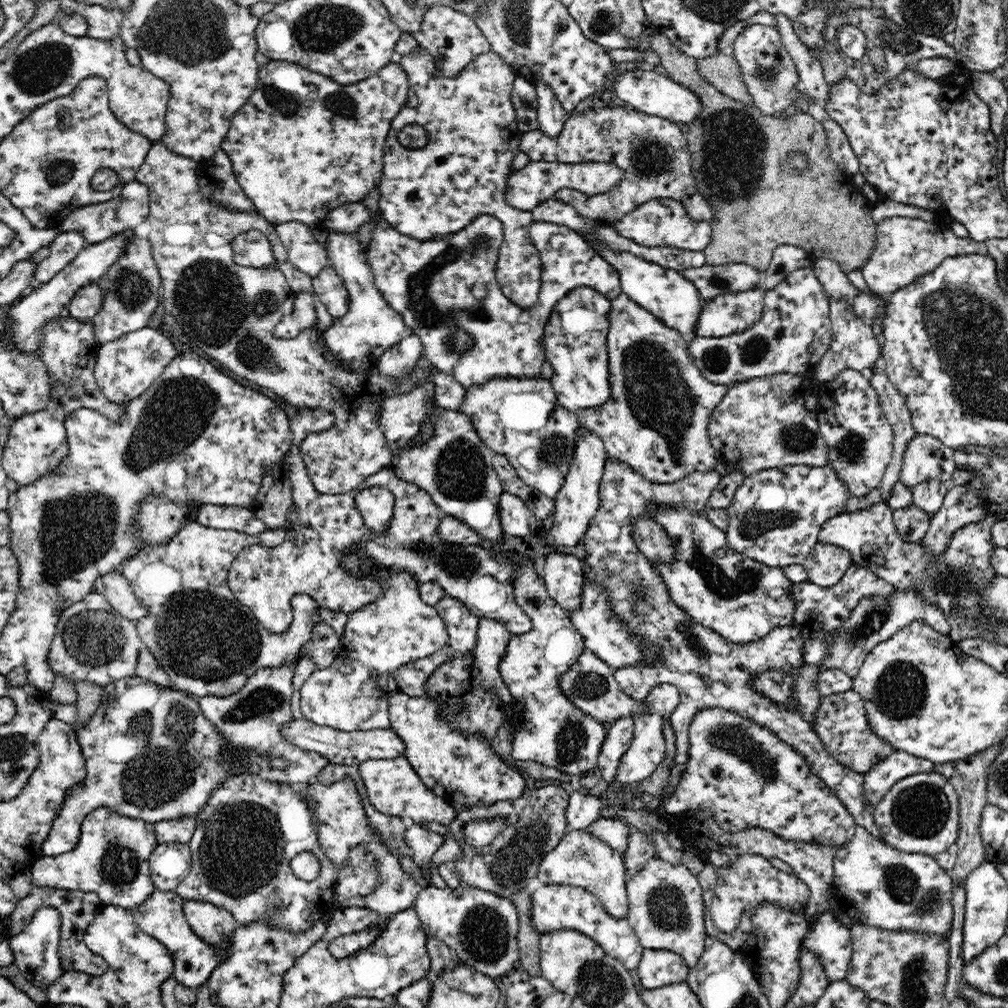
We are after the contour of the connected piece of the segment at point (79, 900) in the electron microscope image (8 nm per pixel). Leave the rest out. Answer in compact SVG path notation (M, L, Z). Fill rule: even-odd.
M33 886L28 897L21 898L17 901L16 908L12 915L8 917L11 928L10 934L21 933L26 929L36 911L42 906L53 906L60 911L62 917L62 928L60 929L59 953L60 963L64 972L80 971L92 976L100 976L108 971L109 964L99 954L92 952L83 942L83 936L86 929L104 910L104 904L95 892L82 892L80 890L58 890L48 888L47 886Z

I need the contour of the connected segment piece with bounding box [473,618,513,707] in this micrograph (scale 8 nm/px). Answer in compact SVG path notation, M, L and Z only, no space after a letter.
M494 619L479 620L476 644L473 648L474 662L480 671L482 685L492 689L504 706L512 707L513 696L501 679L499 662L505 655L505 648L512 636L508 627Z

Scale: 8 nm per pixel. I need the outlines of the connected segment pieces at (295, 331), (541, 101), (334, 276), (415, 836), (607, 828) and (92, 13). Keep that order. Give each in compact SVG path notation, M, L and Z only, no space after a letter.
M308 292L297 293L294 298L294 312L284 316L275 327L274 337L281 340L295 338L305 329L313 328L317 324L314 296Z
M538 82L535 85L535 90L538 100L538 129L548 137L557 137L565 121L569 119L570 111L564 110L547 84Z
M331 264L313 276L311 283L316 296L334 320L346 316L349 310L349 292Z
M407 821L404 841L414 851L413 861L425 867L437 850L445 846L446 838L436 831L428 831L416 822Z
M600 818L585 830L608 844L608 847L620 852L621 856L626 854L630 826L621 818Z
M86 5L83 13L88 21L88 36L97 40L114 40L120 34L121 11L109 11L100 5Z

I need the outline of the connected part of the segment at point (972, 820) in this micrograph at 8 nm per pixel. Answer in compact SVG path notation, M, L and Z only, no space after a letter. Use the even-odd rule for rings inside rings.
M1002 742L993 744L976 754L964 757L962 760L948 761L944 764L934 763L934 771L942 774L950 781L959 799L960 824L958 839L955 843L957 845L957 859L952 872L950 872L954 887L956 887L956 884L963 884L970 872L978 868L984 861L987 861L988 854L984 851L984 843L982 843L979 828L982 812L989 804L986 797L989 769L992 762L996 760L996 756L1000 754L1000 750L1002 750Z

